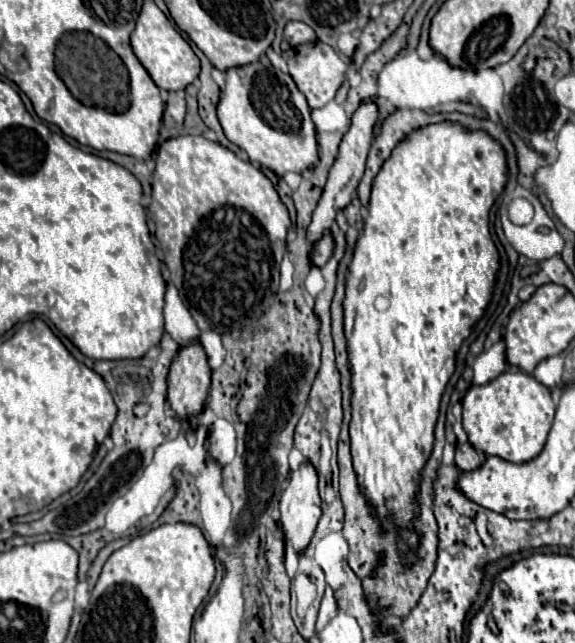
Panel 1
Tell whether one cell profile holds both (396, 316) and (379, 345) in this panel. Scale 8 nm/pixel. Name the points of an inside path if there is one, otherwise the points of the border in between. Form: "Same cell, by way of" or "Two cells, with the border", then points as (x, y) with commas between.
Same cell, by way of (383, 341)

